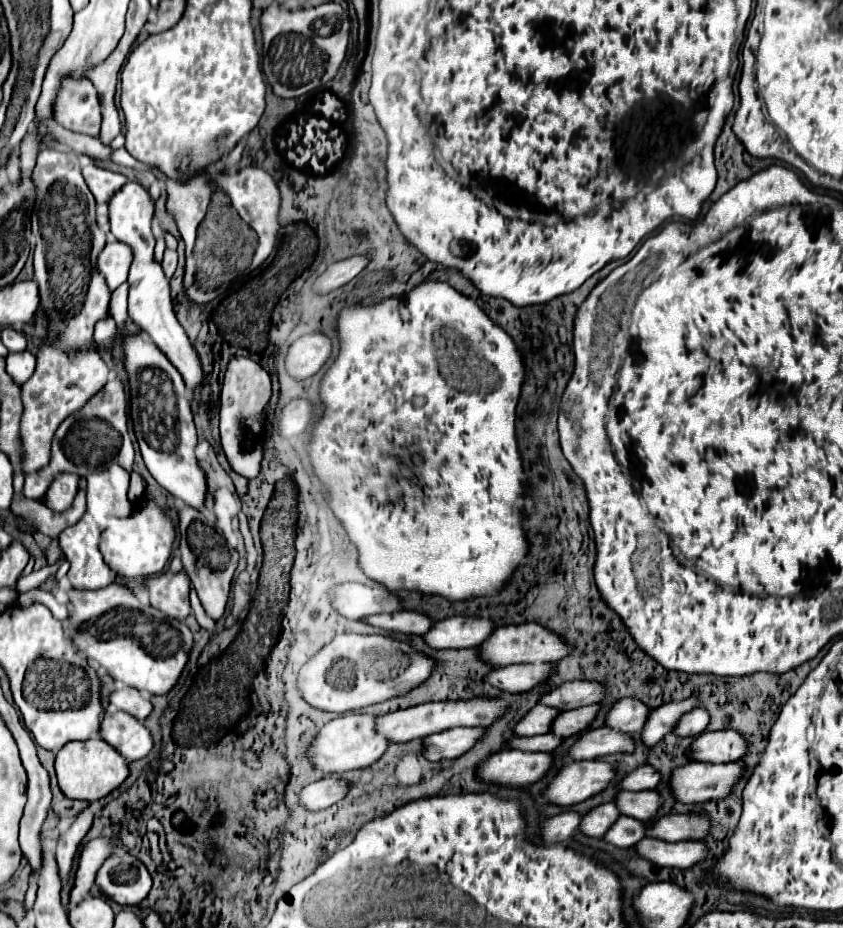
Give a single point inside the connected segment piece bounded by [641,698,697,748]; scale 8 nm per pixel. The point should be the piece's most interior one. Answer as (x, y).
(660, 721)

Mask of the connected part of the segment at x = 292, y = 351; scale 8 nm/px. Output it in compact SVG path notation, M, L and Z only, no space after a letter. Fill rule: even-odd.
M307 334L295 340L287 352L285 368L293 380L305 380L329 360L331 344L325 334Z

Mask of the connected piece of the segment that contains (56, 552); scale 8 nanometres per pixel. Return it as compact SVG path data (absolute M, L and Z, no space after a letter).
M53 538L51 544L47 546L47 550L45 550L45 560L47 560L49 566L63 562L63 552L59 550L59 540L57 540L57 538Z

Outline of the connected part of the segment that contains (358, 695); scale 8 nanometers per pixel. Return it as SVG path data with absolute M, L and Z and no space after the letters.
M341 634L301 666L297 686L301 698L309 706L343 714L385 702L385 698L395 698L397 694L407 694L417 682L429 676L429 666L433 666L433 662L429 662L425 654L419 654L409 644L389 636Z

